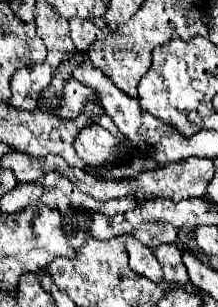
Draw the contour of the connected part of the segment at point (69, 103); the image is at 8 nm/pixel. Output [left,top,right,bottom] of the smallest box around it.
[58,77,94,117]

